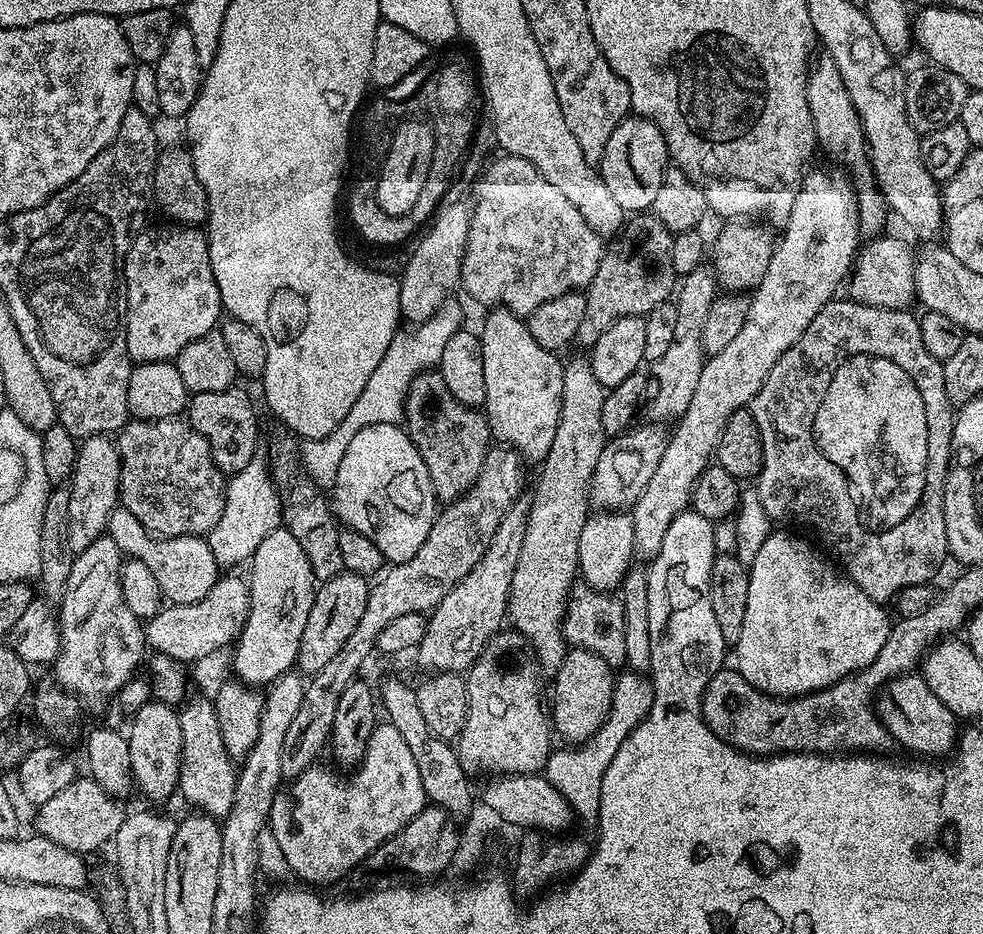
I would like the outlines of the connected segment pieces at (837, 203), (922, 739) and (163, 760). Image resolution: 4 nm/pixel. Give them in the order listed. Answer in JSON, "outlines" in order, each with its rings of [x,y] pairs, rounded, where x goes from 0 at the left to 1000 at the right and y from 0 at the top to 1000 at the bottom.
{"outlines":[[[[830,180],[825,184],[826,181],[814,194],[808,221],[796,240],[798,254],[788,258],[781,284],[777,287],[776,296],[772,297],[770,304],[773,305],[770,306],[769,314],[764,314],[759,346],[755,348],[755,354],[745,363],[743,370],[739,370],[739,375],[734,375],[734,379],[726,379],[717,384],[716,395],[710,405],[710,414],[706,416],[706,426],[702,426],[698,443],[692,446],[685,457],[689,458],[679,468],[673,495],[669,495],[664,511],[661,512],[661,516],[657,516],[657,525],[653,525],[653,529],[641,544],[648,596],[662,597],[669,593],[669,589],[673,589],[673,576],[678,576],[682,559],[686,559],[686,555],[690,555],[690,550],[694,550],[703,541],[704,527],[711,510],[725,496],[740,450],[748,440],[764,434],[775,409],[783,400],[783,396],[787,396],[791,383],[796,383],[796,379],[800,379],[800,375],[804,375],[804,370],[808,370],[808,366],[816,362],[820,349],[828,345],[836,328],[848,320],[851,316],[850,307],[854,304],[856,307],[864,294],[877,257],[871,206],[863,202],[864,190],[858,183],[841,184],[838,180]]],[[[921,722],[898,733],[889,757],[899,778],[906,783],[908,793],[928,805],[941,805],[944,808],[941,810],[956,812],[967,806],[974,796],[975,769],[965,758],[958,756],[954,743],[942,734],[939,723]]],[[[156,747],[132,767],[134,781],[129,781],[130,798],[132,799],[132,820],[134,833],[140,848],[151,857],[171,857],[180,847],[183,837],[183,817],[185,816],[185,777],[182,761],[176,755],[164,754]]]]}

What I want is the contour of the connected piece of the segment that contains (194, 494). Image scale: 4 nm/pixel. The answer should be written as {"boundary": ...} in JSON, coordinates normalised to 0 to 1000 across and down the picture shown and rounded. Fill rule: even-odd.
{"boundary":[[[176,448],[173,450],[139,450],[126,455],[117,468],[118,481],[122,484],[122,534],[121,539],[131,547],[148,564],[151,571],[160,575],[173,574],[202,574],[211,575],[216,565],[222,559],[222,555],[226,555],[226,546],[228,545],[228,524],[230,521],[229,506],[225,505],[222,498],[218,495],[218,490],[214,486],[214,478],[210,473],[210,469],[205,469],[205,465],[201,465],[201,460],[197,460],[195,455],[187,448]]]}

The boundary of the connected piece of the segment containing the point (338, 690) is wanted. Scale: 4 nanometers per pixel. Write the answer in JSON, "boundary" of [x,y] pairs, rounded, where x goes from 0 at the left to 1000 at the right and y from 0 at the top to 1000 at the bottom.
{"boundary":[[[516,478],[497,479],[483,518],[445,549],[433,580],[421,593],[421,597],[398,605],[395,612],[393,610],[390,613],[391,619],[375,631],[372,654],[363,673],[356,679],[344,700],[340,700],[328,713],[328,717],[318,721],[310,733],[307,755],[295,773],[287,803],[286,823],[289,835],[306,831],[326,812],[325,807],[329,799],[331,802],[338,786],[344,751],[356,729],[365,723],[364,717],[376,700],[381,699],[385,680],[389,679],[389,675],[412,657],[433,657],[439,654],[489,600],[515,552],[515,547],[534,526],[533,500],[534,494],[525,481]]]}

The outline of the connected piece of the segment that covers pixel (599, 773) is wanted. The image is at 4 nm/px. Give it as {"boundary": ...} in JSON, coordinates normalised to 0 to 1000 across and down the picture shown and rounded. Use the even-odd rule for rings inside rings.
{"boundary":[[[635,717],[626,725],[623,733],[623,755],[619,767],[610,781],[593,797],[570,799],[557,810],[552,830],[564,846],[582,864],[583,870],[594,878],[605,879],[610,872],[610,851],[612,850],[612,833],[625,816],[625,807],[637,794],[641,785],[651,776],[651,772],[663,759],[663,730],[658,723]],[[632,723],[632,724],[631,724]],[[570,801],[570,802],[569,802]]]}

